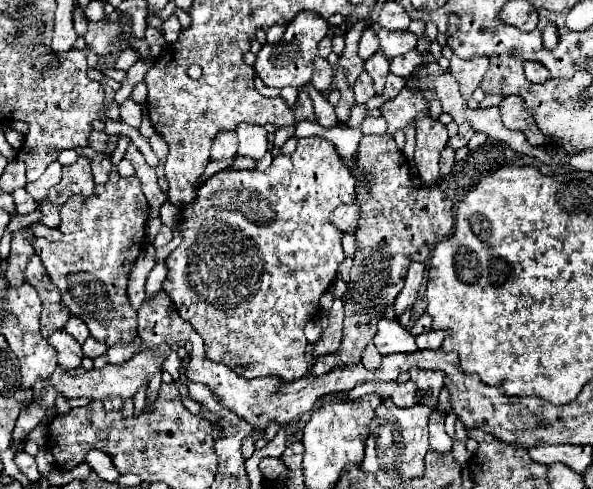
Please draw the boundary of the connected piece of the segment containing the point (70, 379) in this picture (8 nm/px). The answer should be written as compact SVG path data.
M142 348L130 360L126 360L126 364L122 364L122 366L106 364L100 370L96 370L96 368L84 370L82 366L72 368L72 370L56 368L48 378L42 378L42 380L34 382L32 390L34 390L34 398L40 398L40 394L42 394L42 390L46 386L54 386L56 392L62 394L62 396L66 396L66 398L78 398L78 396L84 396L84 398L90 398L90 400L104 400L104 398L112 398L112 396L132 398L136 394L136 390L140 388L140 384L148 382L152 378L152 374L156 370L160 370L160 368L162 368L162 358L152 356L148 348Z

